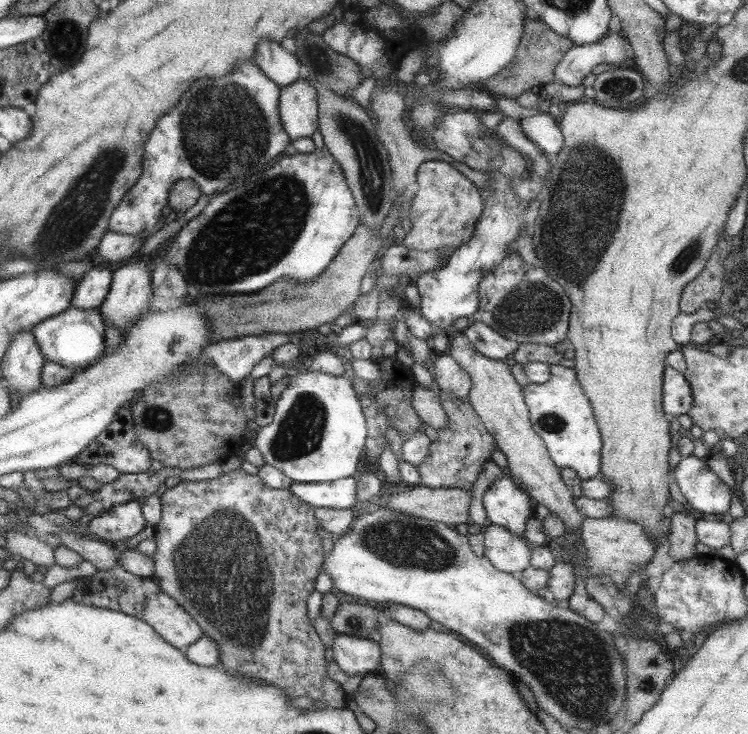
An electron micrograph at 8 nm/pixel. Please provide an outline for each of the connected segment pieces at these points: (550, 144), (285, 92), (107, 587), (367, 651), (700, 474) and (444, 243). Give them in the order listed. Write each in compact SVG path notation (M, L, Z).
M531 117L519 120L523 134L546 154L557 154L563 146L563 135L555 122L547 117Z
M297 79L283 86L278 96L278 112L290 141L309 138L317 128L317 93L311 83Z
M118 562L111 567L111 570L95 572L88 577L87 585L82 590L83 604L95 608L115 609L129 616L138 617L139 620L146 621L163 640L167 641L167 644L179 650L202 638L204 633L198 622L178 604L174 597L167 596L153 578L135 576L134 573L127 572Z
M337 634L333 639L332 653L335 664L349 676L377 668L379 646L371 638Z
M693 455L681 457L672 472L681 496L694 510L705 514L723 514L729 508L729 490L711 470L703 458Z
M427 159L419 164L415 180L417 191L407 212L411 228L405 233L402 245L423 252L446 248L445 254L439 258L440 264L435 268L439 270L447 262L447 253L451 254L453 249L465 245L473 236L473 226L481 216L483 200L471 181L441 159Z

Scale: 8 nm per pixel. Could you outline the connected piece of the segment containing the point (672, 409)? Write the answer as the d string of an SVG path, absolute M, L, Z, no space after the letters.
M666 366L663 371L663 412L674 418L690 412L693 404L693 393L690 383L674 368Z

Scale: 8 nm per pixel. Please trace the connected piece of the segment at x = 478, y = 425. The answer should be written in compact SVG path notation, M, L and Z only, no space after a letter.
M436 391L440 406L446 415L445 425L437 429L437 439L429 443L429 453L416 466L419 485L427 488L461 488L470 490L477 480L484 462L490 460L491 451L496 448L494 437L487 432L477 413L471 408L466 397L456 397L451 393Z

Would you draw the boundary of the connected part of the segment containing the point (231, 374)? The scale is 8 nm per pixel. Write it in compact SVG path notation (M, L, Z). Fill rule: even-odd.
M261 334L259 336L241 336L233 340L221 340L209 344L196 363L211 360L219 372L225 373L231 381L239 383L251 372L257 362L265 356L270 356L272 351L288 343L288 334Z

